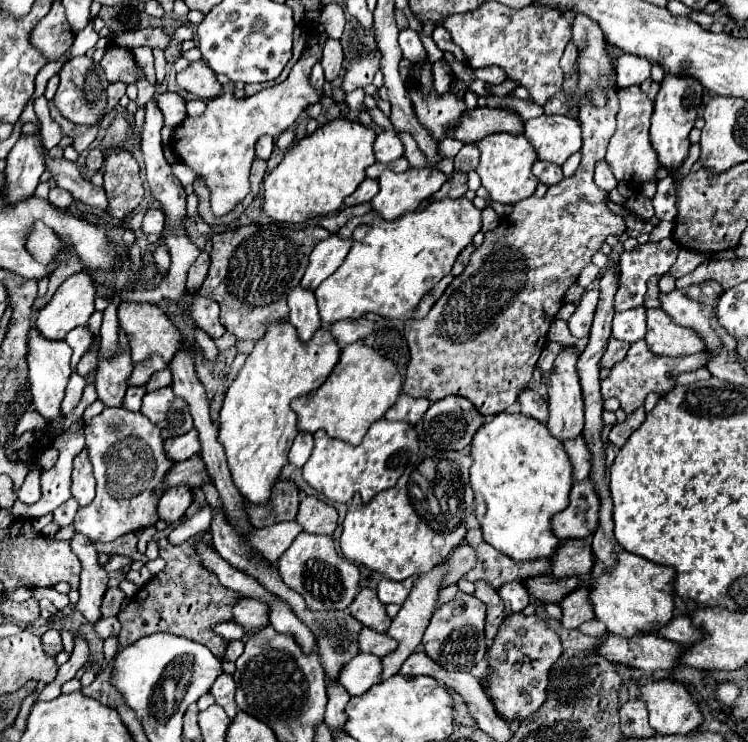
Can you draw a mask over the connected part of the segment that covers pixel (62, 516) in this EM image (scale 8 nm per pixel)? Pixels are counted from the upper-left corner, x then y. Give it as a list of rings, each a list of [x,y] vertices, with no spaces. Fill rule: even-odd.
[[[69,498],[65,504],[61,504],[53,514],[55,514],[55,520],[59,526],[65,526],[65,524],[71,524],[73,518],[75,518],[75,512],[79,508],[79,502],[75,498]]]

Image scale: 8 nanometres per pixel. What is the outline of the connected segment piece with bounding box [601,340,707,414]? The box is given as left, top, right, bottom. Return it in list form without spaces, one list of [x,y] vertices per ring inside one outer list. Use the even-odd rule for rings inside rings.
[[[645,340],[633,342],[625,362],[619,362],[617,366],[613,366],[609,378],[601,382],[601,394],[603,394],[603,398],[617,398],[621,402],[621,408],[625,410],[625,414],[631,414],[633,410],[643,406],[647,394],[651,394],[651,392],[659,392],[659,394],[669,392],[675,386],[675,378],[681,372],[691,372],[691,370],[697,370],[697,368],[701,368],[705,364],[707,364],[707,356],[705,354],[681,356],[681,358],[657,356],[657,354],[653,354],[647,348]]]

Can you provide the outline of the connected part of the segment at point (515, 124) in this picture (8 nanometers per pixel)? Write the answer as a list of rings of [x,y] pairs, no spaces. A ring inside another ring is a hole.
[[[473,108],[461,114],[461,126],[453,130],[451,138],[461,140],[463,144],[473,144],[495,132],[521,134],[523,120],[507,108]]]

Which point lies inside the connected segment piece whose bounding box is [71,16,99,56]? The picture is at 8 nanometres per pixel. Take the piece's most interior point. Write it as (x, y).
(87, 38)

